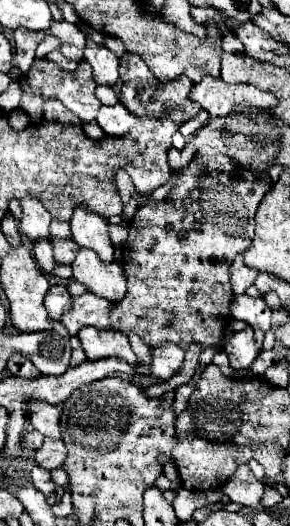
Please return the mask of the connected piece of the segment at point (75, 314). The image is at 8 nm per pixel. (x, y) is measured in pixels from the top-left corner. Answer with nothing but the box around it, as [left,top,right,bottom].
[62,293,110,335]

